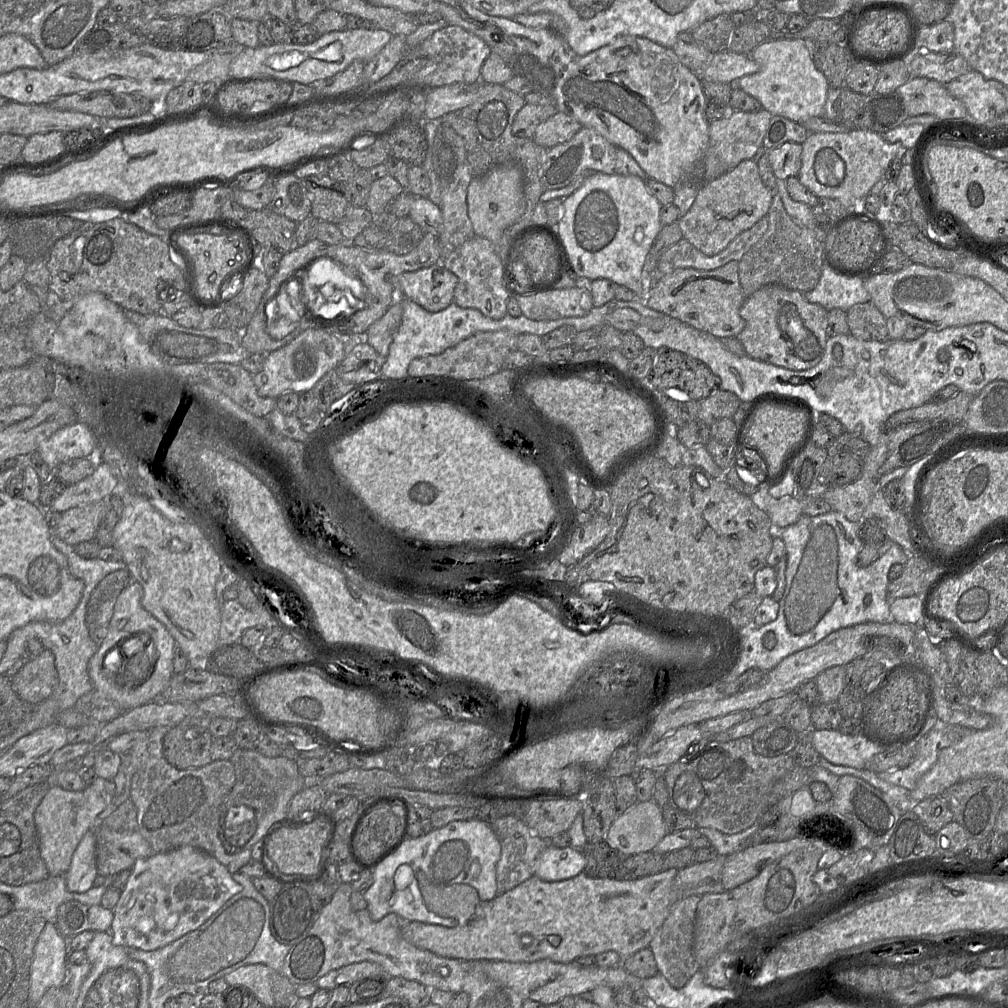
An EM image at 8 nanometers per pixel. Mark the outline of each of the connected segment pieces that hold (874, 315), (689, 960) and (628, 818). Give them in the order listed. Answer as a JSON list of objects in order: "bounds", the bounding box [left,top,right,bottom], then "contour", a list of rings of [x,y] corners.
[{"bounds":[846,301,888,341],"contour":[[[868,301],[858,303],[846,311],[850,334],[866,341],[888,340],[886,318]]]},{"bounds":[649,895,701,988],"contour":[[[690,895],[675,902],[671,906],[668,917],[649,944],[649,948],[653,952],[656,961],[658,972],[661,973],[674,988],[683,987],[700,969],[700,965],[692,953],[696,909],[700,897],[701,895]]]},{"bounds":[605,799,667,855],"contour":[[[651,799],[636,802],[611,824],[605,841],[623,855],[652,851],[667,834],[662,809]]]}]

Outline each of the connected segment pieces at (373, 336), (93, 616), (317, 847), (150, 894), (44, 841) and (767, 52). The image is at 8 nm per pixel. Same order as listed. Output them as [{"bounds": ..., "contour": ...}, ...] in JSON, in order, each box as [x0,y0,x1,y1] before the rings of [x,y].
[{"bounds":[365,302,401,357],"contour":[[[393,302],[386,313],[369,326],[365,332],[365,341],[371,345],[379,355],[387,357],[390,344],[401,324],[401,320],[401,302]]]},{"bounds":[86,568,132,645],"contour":[[[127,568],[116,570],[107,574],[92,592],[86,609],[86,625],[97,645],[108,633],[118,596],[131,582],[132,575]]]},{"bounds":[267,819,328,875],"contour":[[[314,819],[301,826],[280,828],[267,843],[267,855],[274,861],[281,874],[313,875],[319,869],[320,852],[327,839],[328,831],[328,823],[321,819]]]},{"bounds":[109,845,242,951],"contour":[[[185,845],[163,853],[139,858],[132,867],[125,888],[113,909],[113,922],[109,931],[113,943],[126,948],[152,951],[162,948],[185,934],[196,930],[216,913],[231,897],[242,891],[232,874],[211,854]]]},{"bounds":[34,778,108,876],"contour":[[[97,778],[82,791],[67,791],[57,784],[52,785],[34,812],[40,854],[50,876],[65,876],[72,856],[82,837],[96,826],[97,816],[106,808],[108,797],[103,790],[103,781]]]},{"bounds":[734,35,829,123],"contour":[[[789,35],[767,39],[755,47],[750,56],[760,65],[760,70],[737,79],[734,87],[756,98],[772,116],[783,116],[798,123],[810,117],[824,116],[829,83],[815,66],[811,43]]]}]

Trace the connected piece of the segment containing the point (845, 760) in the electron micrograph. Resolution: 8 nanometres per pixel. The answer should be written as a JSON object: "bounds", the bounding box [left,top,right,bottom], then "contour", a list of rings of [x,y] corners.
{"bounds":[810,729,883,769],"contour":[[[810,729],[810,743],[819,755],[836,765],[857,769],[867,768],[867,762],[883,748],[862,733],[844,734],[838,729]]]}

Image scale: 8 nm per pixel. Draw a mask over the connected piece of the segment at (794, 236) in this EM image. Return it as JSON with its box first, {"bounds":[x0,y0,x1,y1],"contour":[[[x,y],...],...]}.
{"bounds":[739,191,825,299],"contour":[[[776,191],[767,217],[766,232],[739,261],[739,281],[745,299],[766,285],[779,285],[800,292],[813,290],[825,263],[822,236],[790,217]]]}

